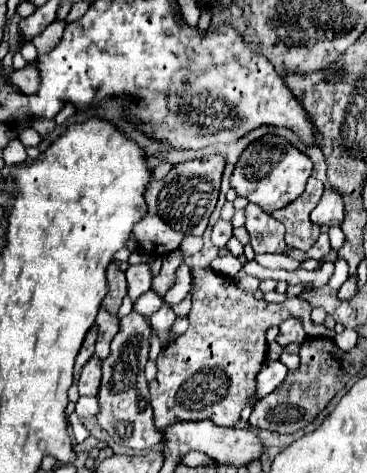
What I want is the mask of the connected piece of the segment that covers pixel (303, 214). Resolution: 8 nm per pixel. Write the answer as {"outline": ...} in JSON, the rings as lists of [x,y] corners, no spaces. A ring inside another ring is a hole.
{"outline":[[[310,178],[306,184],[306,190],[302,192],[300,198],[296,198],[288,206],[272,212],[272,216],[284,224],[285,238],[289,238],[289,246],[306,252],[305,238],[320,236],[320,228],[310,220],[310,212],[316,208],[316,202],[320,200],[322,192],[324,192],[324,184],[316,178]],[[294,239],[297,239],[296,245],[293,245]]]}

